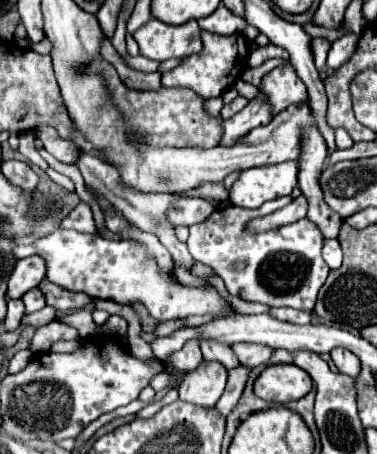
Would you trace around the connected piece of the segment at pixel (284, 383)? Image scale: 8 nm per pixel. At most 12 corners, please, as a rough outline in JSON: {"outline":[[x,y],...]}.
{"outline":[[294,364],[268,366],[254,382],[266,402],[288,404],[312,390]]}

